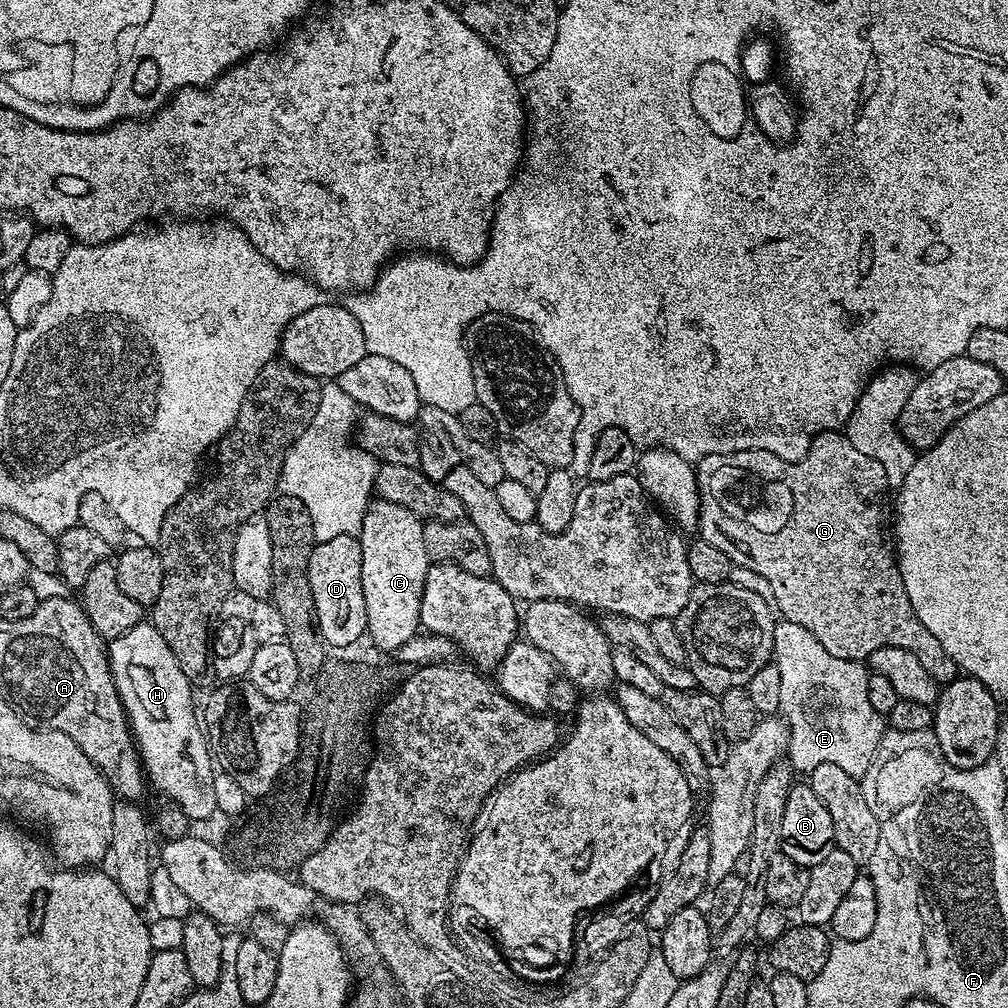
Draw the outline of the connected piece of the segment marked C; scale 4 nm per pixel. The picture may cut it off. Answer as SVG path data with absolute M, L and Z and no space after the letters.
M376 498L369 503L362 518L358 535L362 548L362 598L366 598L367 639L373 640L384 652L395 653L410 638L421 631L420 607L426 574L430 567L426 542L422 542L425 521L416 516L406 506Z

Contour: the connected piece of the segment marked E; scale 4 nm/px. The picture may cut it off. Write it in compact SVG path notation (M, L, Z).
M783 618L776 620L772 654L778 666L778 675L782 678L780 712L784 723L788 725L788 760L793 769L799 773L802 771L804 774L811 774L816 766L834 762L846 774L863 779L884 742L884 728L886 732L885 717L880 716L874 706L870 706L866 691L869 669L859 660L834 658L834 654L830 654L830 650L826 650L826 646L822 646L822 642L814 638L814 634L810 634L810 630L798 626L798 622Z

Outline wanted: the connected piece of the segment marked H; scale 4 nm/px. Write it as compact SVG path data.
M142 622L126 630L126 634L122 634L117 640L111 641L106 651L108 664L112 667L112 681L116 683L120 701L124 704L124 714L128 717L140 753L147 783L151 787L153 784L166 796L164 798L177 804L187 814L189 821L208 820L212 815L216 816L218 811L212 785L214 756L210 751L210 741L205 729L198 719L198 712L196 716L196 708L192 705L194 684L186 674L182 674L182 666L178 666L178 658L174 658L170 646L166 646L166 638L162 638L162 634L158 634L158 630L150 622Z

